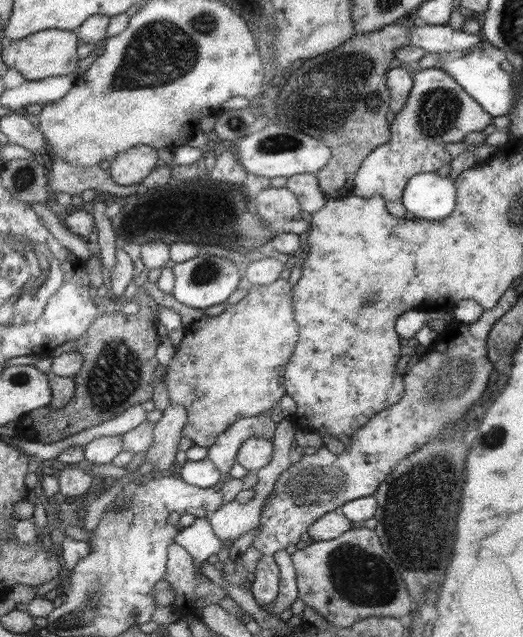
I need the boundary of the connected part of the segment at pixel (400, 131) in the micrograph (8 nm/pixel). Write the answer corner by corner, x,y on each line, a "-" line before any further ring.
437,67
415,68
412,74
414,84
410,87
406,105
391,123
391,143
384,143
367,155
354,177
351,191
362,198
380,195
386,202
387,211
399,218
407,213
402,203
406,183
415,175
433,173
449,163
452,158
443,150
444,145
463,141
467,134
482,131
492,120
473,97

